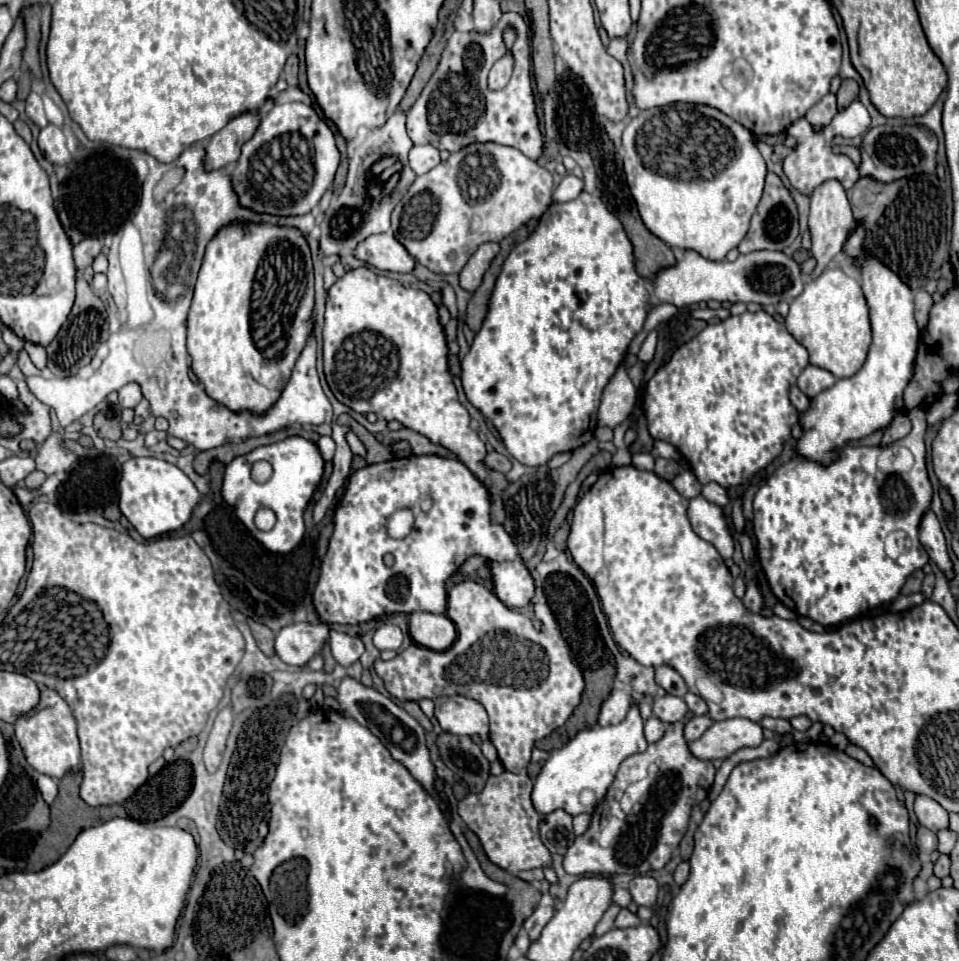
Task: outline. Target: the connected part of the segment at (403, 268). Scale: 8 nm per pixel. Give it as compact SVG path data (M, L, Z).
M372 234L370 238L364 238L352 254L378 268L378 270L390 270L390 272L412 272L416 266L414 258L406 252L406 248L394 238L394 234Z

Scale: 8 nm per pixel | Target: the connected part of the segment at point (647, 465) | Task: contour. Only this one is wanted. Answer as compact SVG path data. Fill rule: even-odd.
M635 453L632 456L632 464L634 464L638 470L654 470L655 459L652 458L650 453Z

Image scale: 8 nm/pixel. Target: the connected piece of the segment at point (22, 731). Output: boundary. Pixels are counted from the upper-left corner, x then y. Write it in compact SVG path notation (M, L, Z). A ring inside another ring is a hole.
M50 688L40 690L40 704L28 716L16 720L16 738L24 750L28 764L50 778L62 778L66 772L80 764L80 742L76 734L76 720L70 706Z

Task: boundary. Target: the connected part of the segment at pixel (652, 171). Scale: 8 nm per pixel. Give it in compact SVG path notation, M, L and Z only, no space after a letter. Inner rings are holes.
M674 102L660 108L642 110L626 126L622 142L626 150L626 182L646 228L672 248L690 248L704 258L724 260L726 254L746 236L750 218L764 188L766 162L756 148L752 132L716 108Z

